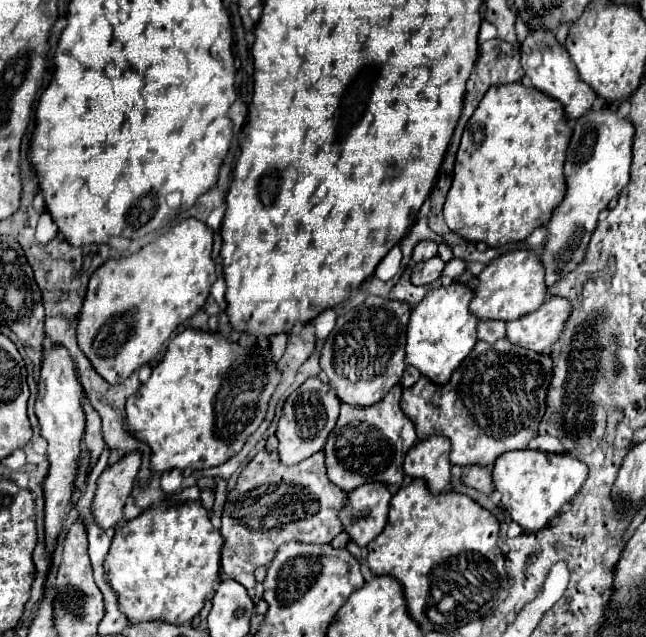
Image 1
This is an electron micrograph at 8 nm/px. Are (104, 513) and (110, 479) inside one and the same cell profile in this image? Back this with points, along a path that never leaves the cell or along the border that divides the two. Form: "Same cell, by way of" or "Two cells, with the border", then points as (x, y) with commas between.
Same cell, by way of (103, 501), (102, 483)

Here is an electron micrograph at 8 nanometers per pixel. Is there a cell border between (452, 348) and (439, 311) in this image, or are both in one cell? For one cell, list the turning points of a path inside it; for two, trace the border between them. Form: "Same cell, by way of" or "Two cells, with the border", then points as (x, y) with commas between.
Same cell, by way of (447, 330)

